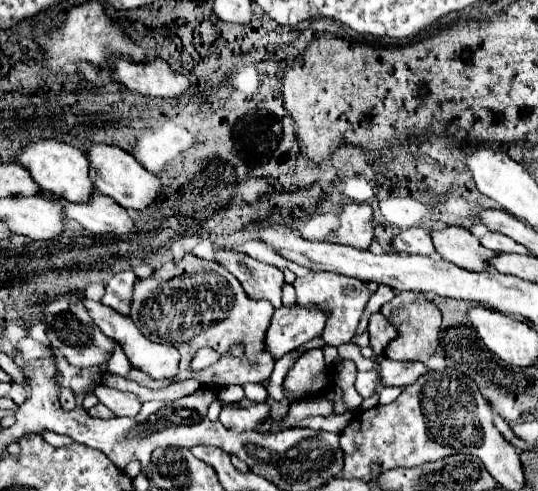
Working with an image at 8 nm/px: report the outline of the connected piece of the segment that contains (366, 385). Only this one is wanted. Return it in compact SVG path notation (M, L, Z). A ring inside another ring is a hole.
M365 371L365 373L357 373L357 379L355 379L355 389L357 393L367 399L367 397L373 397L375 393L379 393L379 373L375 371Z

